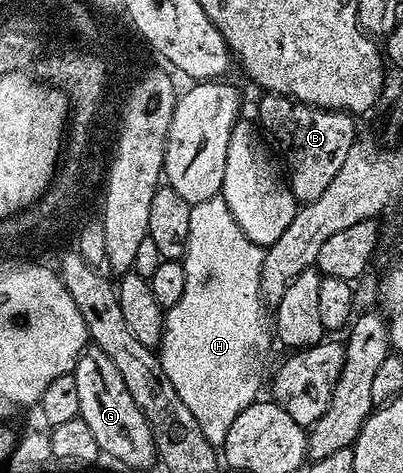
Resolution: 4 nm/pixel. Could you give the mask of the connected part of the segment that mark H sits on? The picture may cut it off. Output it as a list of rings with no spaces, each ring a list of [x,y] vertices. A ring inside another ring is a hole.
[[[216,197],[212,200],[204,200],[204,204],[196,204],[190,207],[192,212],[192,221],[190,232],[188,232],[188,244],[186,245],[186,256],[182,259],[182,267],[184,268],[184,292],[180,296],[180,300],[175,306],[169,307],[165,311],[162,319],[162,345],[160,347],[160,357],[162,367],[164,368],[164,376],[168,376],[168,380],[172,380],[172,388],[176,388],[176,393],[180,395],[180,400],[184,400],[192,416],[196,418],[196,424],[200,424],[200,432],[204,432],[204,440],[208,440],[208,444],[215,448],[221,448],[224,444],[224,436],[228,436],[228,428],[232,428],[232,420],[236,420],[236,416],[240,416],[240,412],[244,412],[244,408],[248,408],[259,397],[258,382],[254,378],[250,378],[250,369],[254,366],[254,357],[258,354],[261,346],[266,346],[272,342],[272,330],[262,319],[262,310],[264,311],[264,299],[262,297],[262,258],[264,255],[263,247],[258,246],[252,240],[248,240],[248,236],[244,236],[244,232],[240,228],[240,224],[232,216],[229,211],[228,204],[222,197]]]

